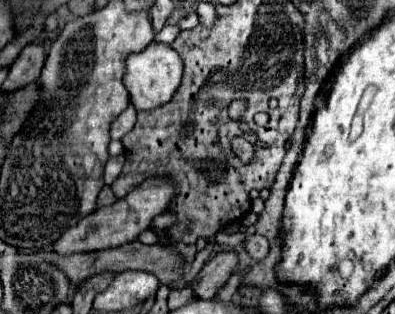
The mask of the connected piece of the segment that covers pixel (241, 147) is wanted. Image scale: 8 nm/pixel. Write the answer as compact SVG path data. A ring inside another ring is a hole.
M233 138L233 152L235 152L243 162L249 162L251 156L253 156L253 148L251 148L251 144L249 144L245 138Z

